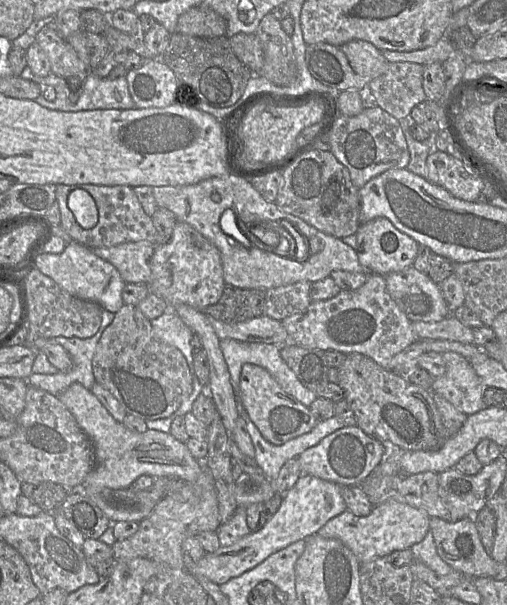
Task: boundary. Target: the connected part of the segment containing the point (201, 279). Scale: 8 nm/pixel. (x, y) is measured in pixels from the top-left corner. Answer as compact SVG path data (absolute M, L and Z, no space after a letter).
M177 221L169 242L155 246L150 269L150 293L162 298L173 311L180 304L204 311L219 301L226 286L219 250L185 222Z

